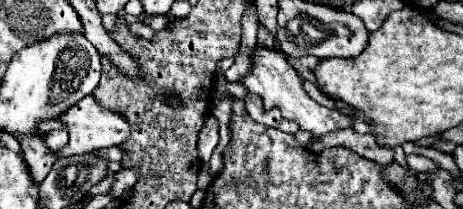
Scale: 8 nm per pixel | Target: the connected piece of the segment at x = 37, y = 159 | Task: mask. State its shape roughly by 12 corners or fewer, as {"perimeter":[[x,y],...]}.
{"perimeter":[[45,137],[21,139],[31,175],[41,183],[51,171],[57,151]]}

